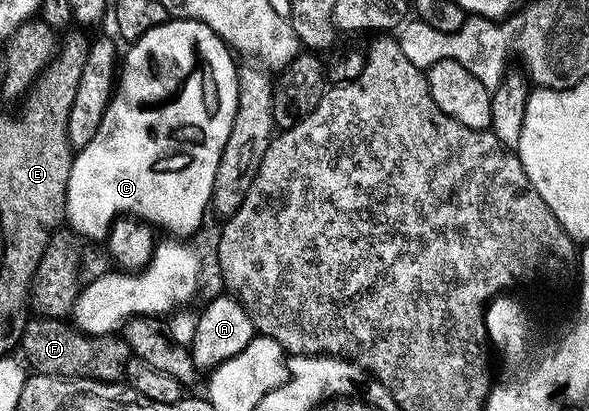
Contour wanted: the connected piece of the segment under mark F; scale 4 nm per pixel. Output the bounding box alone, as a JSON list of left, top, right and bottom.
[20,317,131,382]

